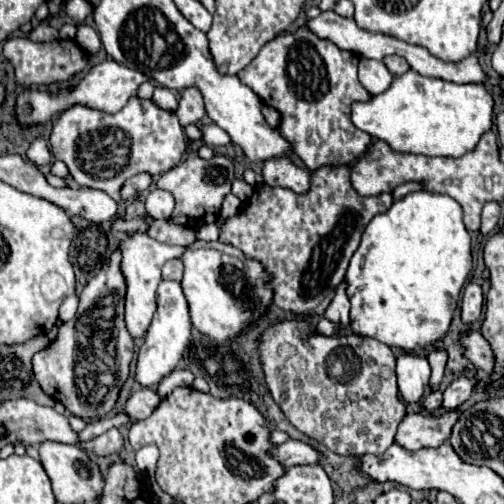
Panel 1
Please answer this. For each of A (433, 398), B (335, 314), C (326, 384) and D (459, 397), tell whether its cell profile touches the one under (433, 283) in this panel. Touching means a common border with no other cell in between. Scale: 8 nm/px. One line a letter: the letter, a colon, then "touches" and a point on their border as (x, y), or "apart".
A: apart
B: touches (350, 303)
C: touches (373, 337)
D: apart

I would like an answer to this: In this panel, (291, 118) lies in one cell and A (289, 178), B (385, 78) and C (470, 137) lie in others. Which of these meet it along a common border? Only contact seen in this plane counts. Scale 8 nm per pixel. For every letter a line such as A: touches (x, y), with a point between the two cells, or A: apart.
A: touches (300, 163)
B: touches (361, 83)
C: touches (354, 123)

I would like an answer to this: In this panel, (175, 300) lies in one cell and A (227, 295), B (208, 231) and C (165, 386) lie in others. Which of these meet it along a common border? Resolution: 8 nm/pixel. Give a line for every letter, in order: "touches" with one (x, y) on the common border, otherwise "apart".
A: touches (187, 304)
B: apart
C: touches (166, 375)

